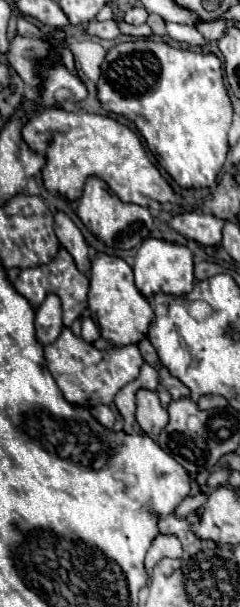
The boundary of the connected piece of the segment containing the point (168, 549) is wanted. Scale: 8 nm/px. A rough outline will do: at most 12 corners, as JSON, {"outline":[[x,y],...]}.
{"outline":[[157,534],[145,566],[153,568],[161,558],[179,558],[181,542],[175,534]]}

